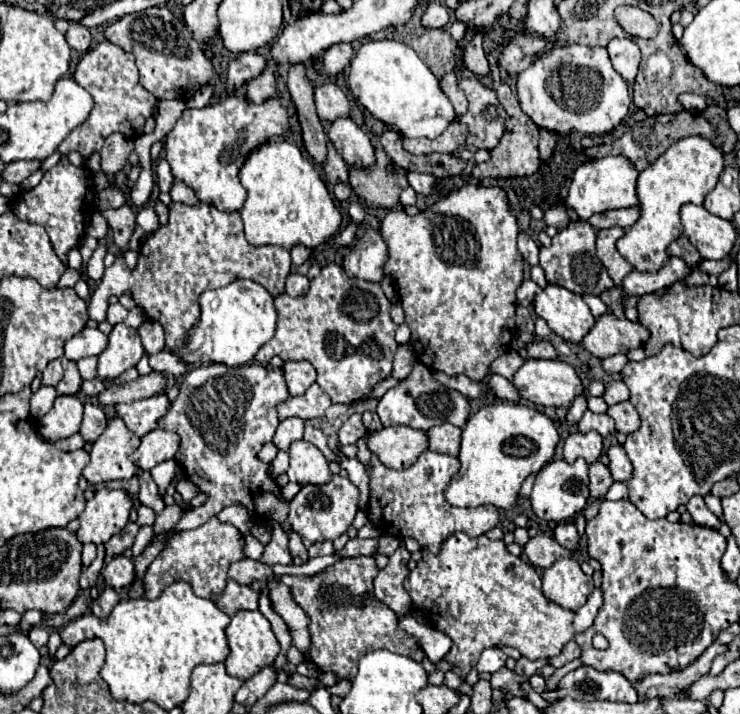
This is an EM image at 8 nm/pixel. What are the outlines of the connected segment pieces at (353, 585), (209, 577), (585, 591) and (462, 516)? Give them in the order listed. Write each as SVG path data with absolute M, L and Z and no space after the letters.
M358 556L350 560L340 560L314 576L282 576L276 580L290 588L294 602L310 618L308 632L312 644L308 656L320 672L334 672L338 680L352 682L358 660L364 654L380 648L410 656L416 662L422 662L426 658L420 640L398 626L400 616L392 612L386 604L376 600L372 588L372 580L376 574L376 560Z
M210 518L196 530L170 534L168 546L156 556L156 560L148 566L144 574L144 596L154 600L160 592L176 580L188 582L194 588L196 596L208 598L210 594L220 594L226 586L226 570L232 562L244 558L242 554L242 538L240 532L232 524L222 524L218 518Z
M560 558L542 574L544 596L562 608L578 610L594 590L592 576L586 576L576 558Z
M426 450L420 458L404 468L392 470L384 466L376 454L370 458L368 476L370 476L370 500L368 500L368 520L380 530L380 534L396 538L414 538L422 548L432 554L440 552L442 542L454 532L466 532L470 538L478 538L498 526L498 508L496 506L478 506L478 508L454 508L444 496L448 480L460 470L460 460L448 454L438 454Z

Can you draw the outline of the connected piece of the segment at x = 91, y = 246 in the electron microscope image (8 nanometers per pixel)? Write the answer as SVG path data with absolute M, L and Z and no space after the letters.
M86 235L79 246L79 251L81 253L83 263L84 263L84 266L82 269L82 272L84 274L87 273L86 272L87 263L90 260L94 250L97 248L98 245L99 245L98 240L96 240L95 238L89 235Z

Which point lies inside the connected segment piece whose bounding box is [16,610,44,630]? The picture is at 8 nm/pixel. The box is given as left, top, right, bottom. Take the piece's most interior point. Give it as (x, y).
(32, 617)

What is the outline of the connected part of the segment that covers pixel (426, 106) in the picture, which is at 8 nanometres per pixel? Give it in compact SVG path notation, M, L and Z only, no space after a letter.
M370 40L352 58L348 86L358 102L378 120L396 128L404 138L440 136L456 118L452 102L442 92L438 78L416 56L416 52L394 40Z

